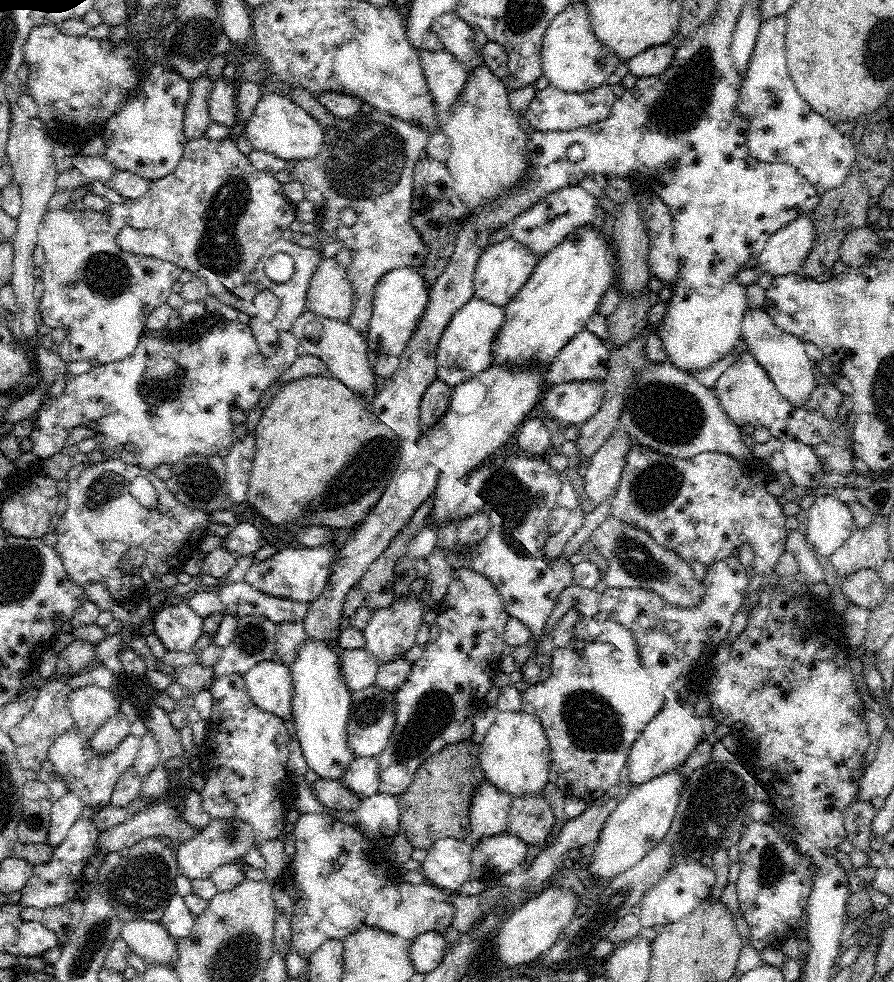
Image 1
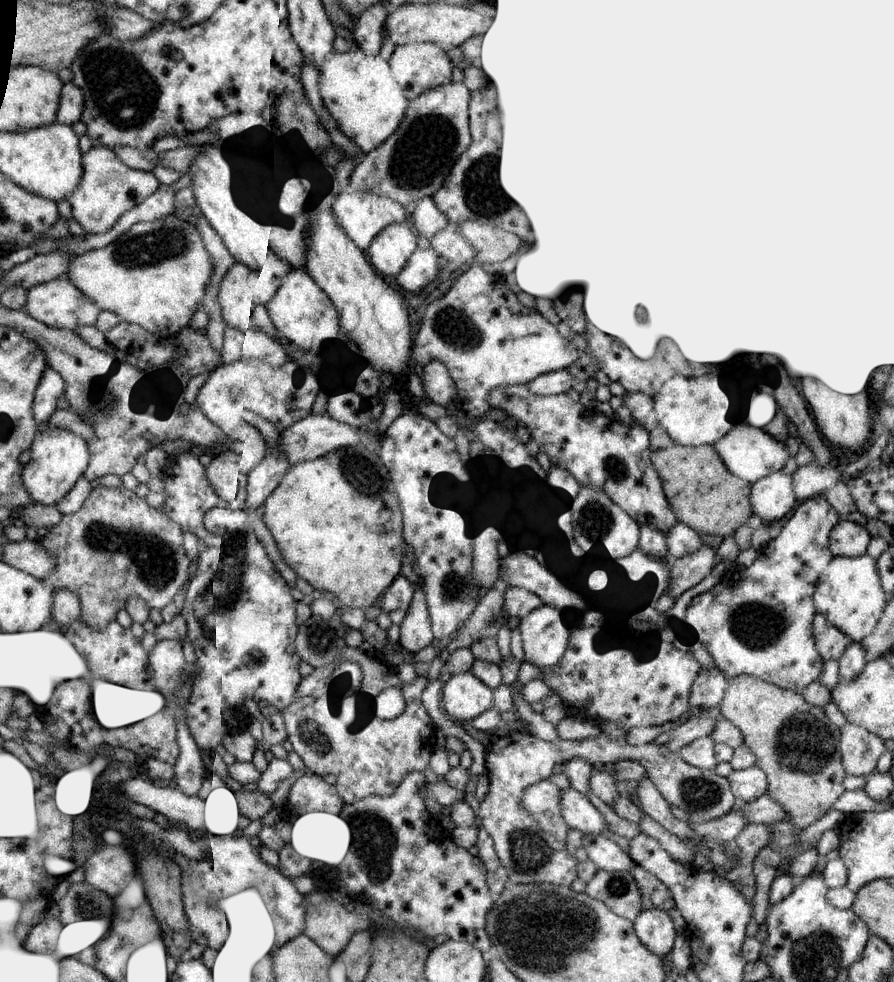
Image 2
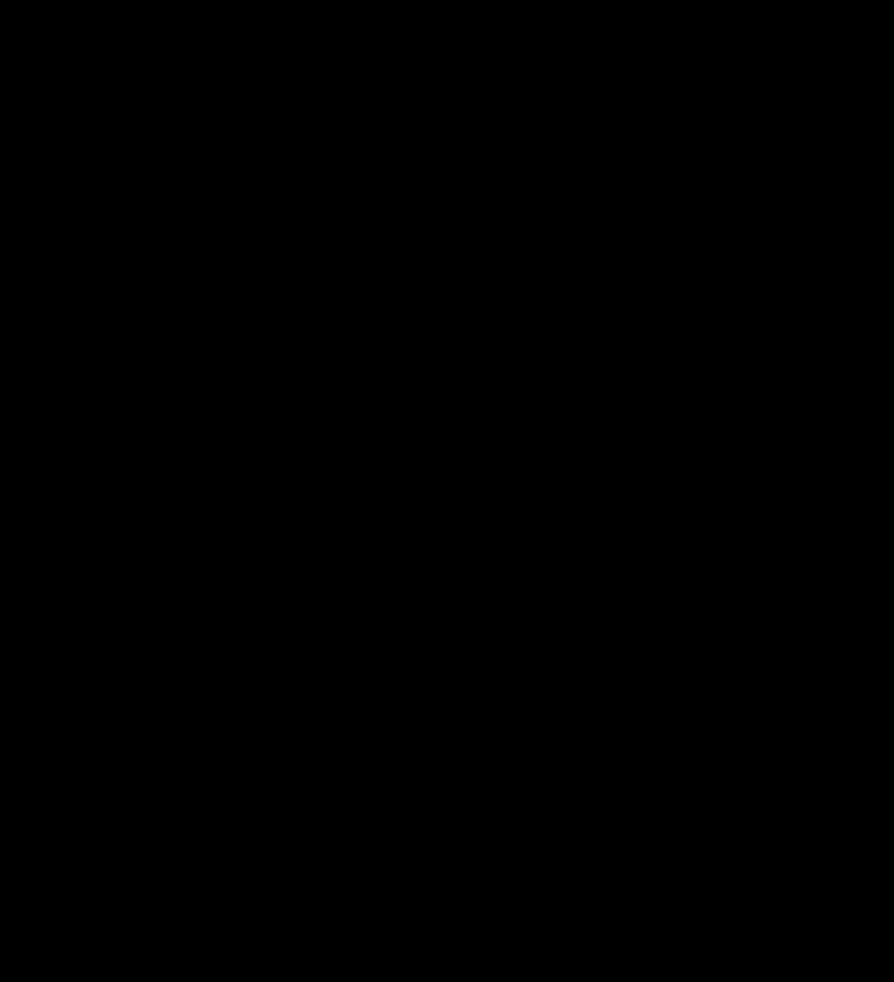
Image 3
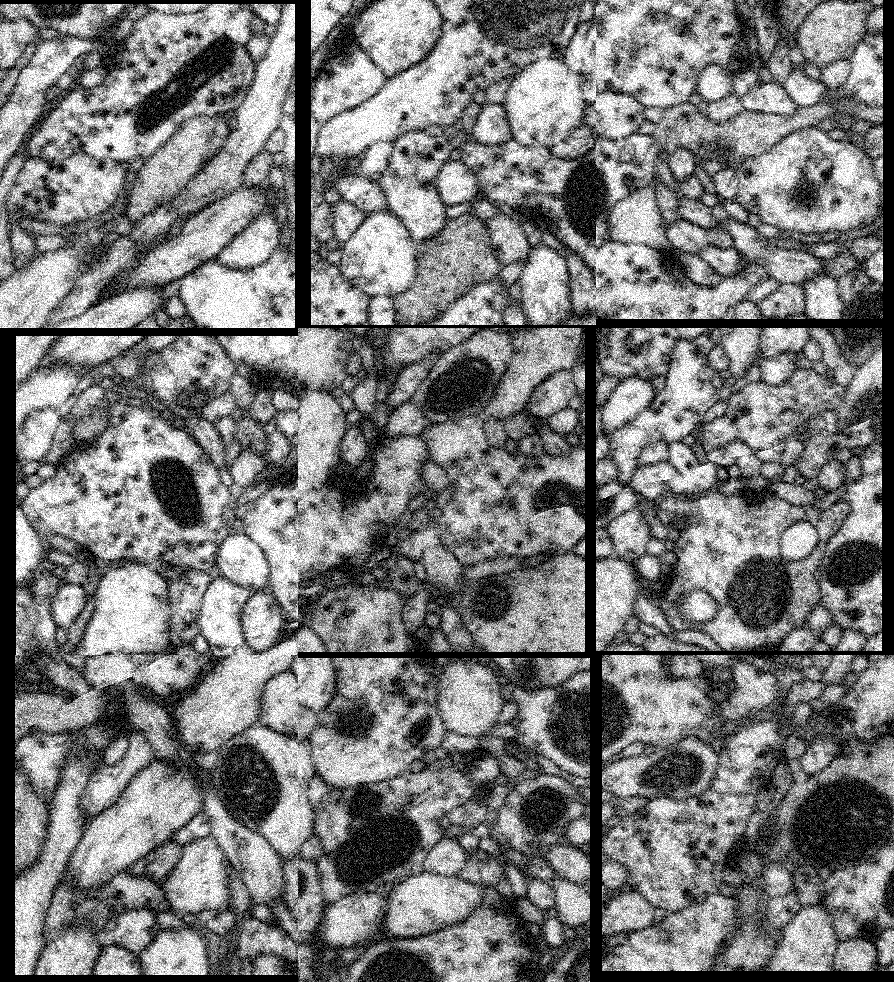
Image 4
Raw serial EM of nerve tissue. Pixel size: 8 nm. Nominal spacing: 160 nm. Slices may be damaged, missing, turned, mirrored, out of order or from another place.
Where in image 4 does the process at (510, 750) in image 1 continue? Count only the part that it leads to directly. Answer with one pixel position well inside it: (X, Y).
(380, 260)

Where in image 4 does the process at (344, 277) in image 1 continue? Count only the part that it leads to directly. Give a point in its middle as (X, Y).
(469, 701)

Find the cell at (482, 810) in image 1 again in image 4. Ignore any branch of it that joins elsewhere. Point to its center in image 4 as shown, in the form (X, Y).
(411, 196)

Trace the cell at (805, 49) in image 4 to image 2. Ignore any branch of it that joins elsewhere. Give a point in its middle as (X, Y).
(888, 906)

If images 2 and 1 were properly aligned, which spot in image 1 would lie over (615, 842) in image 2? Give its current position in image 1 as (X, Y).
(81, 811)

